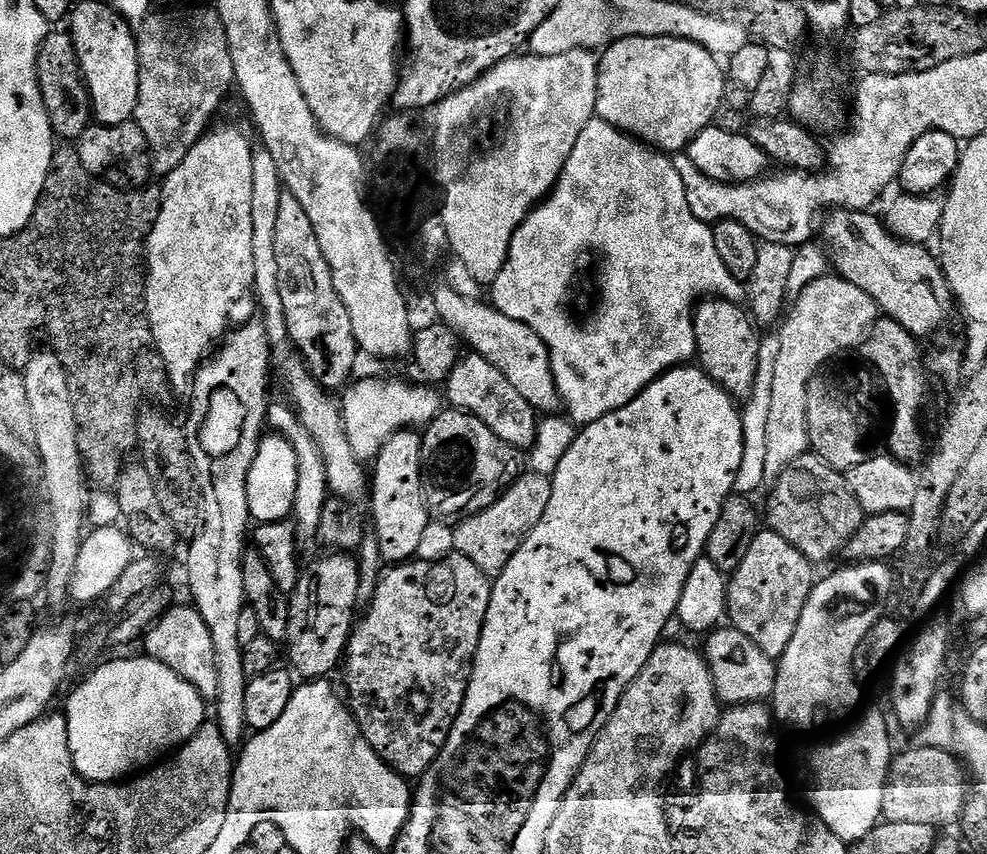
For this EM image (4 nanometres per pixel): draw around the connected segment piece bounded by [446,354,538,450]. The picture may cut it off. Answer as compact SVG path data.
M468 354L456 361L456 365L446 377L447 384L446 400L447 403L448 400L452 403L449 405L453 409L472 413L482 422L486 422L486 426L490 426L490 430L494 430L498 438L502 438L517 450L531 449L536 437L537 409L514 388L510 378L502 370L496 368L486 358Z

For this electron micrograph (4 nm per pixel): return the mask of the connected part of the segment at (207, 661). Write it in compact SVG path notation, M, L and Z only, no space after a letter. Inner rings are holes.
M195 607L172 608L160 613L158 619L143 633L143 651L153 660L162 662L168 668L174 669L181 678L205 701L215 701L218 694L218 658L214 652L214 641L210 638L210 630L196 612Z

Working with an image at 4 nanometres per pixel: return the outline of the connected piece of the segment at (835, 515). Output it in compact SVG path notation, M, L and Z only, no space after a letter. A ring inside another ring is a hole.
M805 454L790 462L771 488L772 493L768 496L767 527L782 538L786 538L790 546L797 548L807 560L813 562L828 560L835 552L839 553L848 537L856 532L866 519L864 508L850 490L845 473L831 468L822 457L815 454Z

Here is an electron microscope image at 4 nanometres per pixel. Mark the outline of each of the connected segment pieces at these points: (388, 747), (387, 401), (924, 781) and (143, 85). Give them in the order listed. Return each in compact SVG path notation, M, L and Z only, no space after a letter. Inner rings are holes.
M453 554L451 556L445 556L443 560L413 558L402 564L393 564L385 567L381 571L380 576L376 580L376 589L374 590L372 599L367 601L366 604L368 613L361 620L359 617L355 621L352 635L348 638L348 646L342 661L344 684L348 687L346 700L350 705L350 711L356 720L356 724L360 727L360 732L366 738L369 746L394 771L399 772L405 778L419 778L423 776L425 770L436 761L436 756L440 753L440 747L444 745L448 737L448 727L455 720L456 715L460 713L460 707L466 698L468 679L472 676L472 662L476 658L478 642L480 641L482 626L486 618L486 610L490 606L492 586L493 581L490 579L489 573L484 572L478 566L474 566L474 562L470 562L470 558L466 558L465 556Z
M358 380L343 389L344 400L342 396L339 406L346 426L346 438L350 438L350 450L354 450L354 454L361 462L375 461L394 433L412 430L417 426L427 426L431 424L437 412L441 411L441 393L439 396L432 389L435 387L427 383L407 384L404 380Z
M919 746L920 748L912 748L909 752L904 752L893 759L888 769L888 780L884 784L884 814L885 821L893 820L894 822L922 822L933 826L941 826L940 824L955 825L960 819L961 812L964 811L964 801L966 793L964 793L964 772L966 776L966 768L963 763L953 753L948 752L945 748L933 748L931 746Z
M215 7L172 8L169 12L152 10L140 26L135 29L138 46L140 85L138 106L134 113L135 123L149 142L154 164L161 173L167 174L179 166L185 152L209 131L212 115L220 108L224 95L233 91L236 75L234 58L230 58L230 42L226 38L226 26Z

